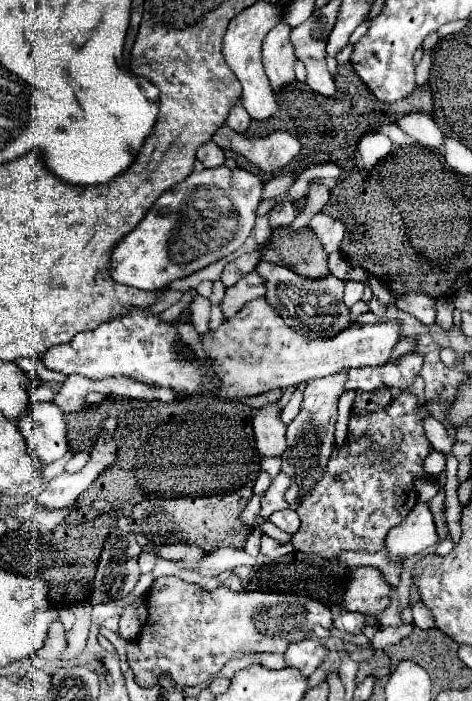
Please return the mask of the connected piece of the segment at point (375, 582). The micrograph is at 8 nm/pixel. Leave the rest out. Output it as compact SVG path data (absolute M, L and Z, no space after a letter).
M375 567L351 569L343 593L343 609L379 617L391 603L391 589Z

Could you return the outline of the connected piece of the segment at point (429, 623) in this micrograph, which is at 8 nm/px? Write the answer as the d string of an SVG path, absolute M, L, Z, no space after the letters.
M417 603L417 605L413 607L413 621L415 621L415 625L421 627L421 629L431 629L431 627L435 627L433 613L429 613L429 609L427 609L425 605L421 605L421 603Z

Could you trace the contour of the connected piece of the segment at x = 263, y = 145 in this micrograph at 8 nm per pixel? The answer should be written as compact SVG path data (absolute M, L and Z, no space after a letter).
M223 125L213 135L213 141L221 149L241 153L243 157L247 157L251 163L255 163L259 169L267 173L285 167L299 155L299 141L285 131L275 131L259 139L247 139L245 135L239 135L231 131L227 125Z

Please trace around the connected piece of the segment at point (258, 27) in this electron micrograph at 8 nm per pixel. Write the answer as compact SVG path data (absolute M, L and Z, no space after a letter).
M257 1L255 5L251 5L249 9L245 9L243 13L239 13L227 27L225 37L223 37L223 57L227 61L227 65L231 67L231 71L235 73L235 77L239 79L243 93L241 93L241 105L249 111L251 119L263 121L267 117L273 117L277 113L277 101L275 101L275 93L269 85L269 79L263 71L263 63L261 63L261 43L265 39L265 35L281 21L281 11L277 5L269 3L269 1Z

